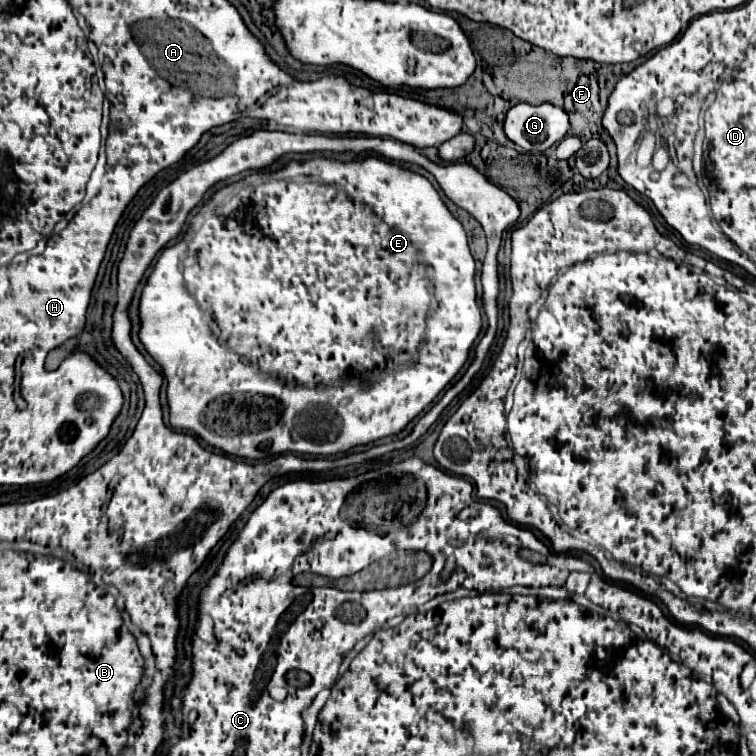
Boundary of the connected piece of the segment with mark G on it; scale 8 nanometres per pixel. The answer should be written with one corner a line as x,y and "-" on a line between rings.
518,103
506,113
504,131
524,151
544,153
570,133
570,119
562,107
552,103

